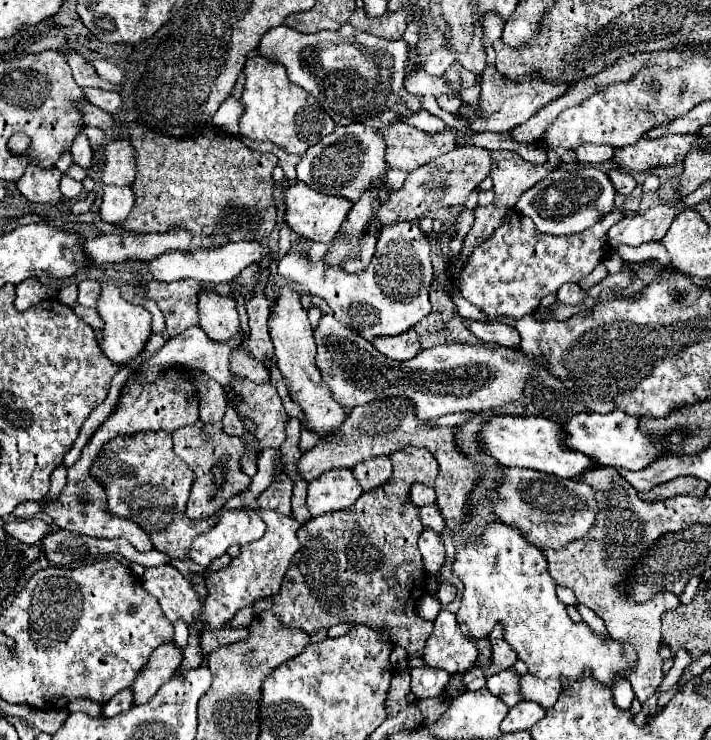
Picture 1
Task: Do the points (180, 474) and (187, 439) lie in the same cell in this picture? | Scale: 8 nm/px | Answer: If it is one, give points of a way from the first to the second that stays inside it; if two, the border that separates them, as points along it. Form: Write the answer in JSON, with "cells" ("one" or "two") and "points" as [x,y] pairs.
{"cells":"two","points":[[170,432],[176,456],[182,458],[195,474],[186,506],[188,516],[192,520],[203,520],[213,516],[219,509],[223,509]]}

